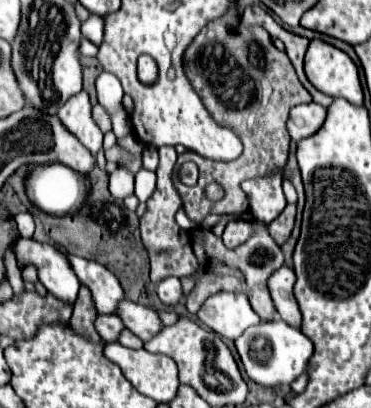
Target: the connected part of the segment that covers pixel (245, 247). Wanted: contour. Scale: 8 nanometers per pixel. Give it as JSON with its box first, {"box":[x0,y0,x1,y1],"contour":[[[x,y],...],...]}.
{"box":[205,220,285,322],"contour":[[[253,220],[253,234],[249,236],[247,242],[243,242],[235,250],[225,250],[221,238],[217,238],[217,236],[213,236],[213,232],[209,232],[207,240],[205,240],[205,252],[207,252],[209,260],[215,260],[219,256],[229,266],[235,266],[235,268],[239,268],[245,274],[245,278],[247,278],[247,292],[245,294],[251,300],[251,306],[255,308],[255,312],[261,316],[261,320],[269,322],[269,320],[273,320],[277,316],[275,304],[271,304],[271,294],[267,292],[267,276],[271,276],[271,272],[275,272],[277,268],[281,268],[283,262],[285,262],[285,258],[283,258],[281,246],[273,240],[273,236],[269,234],[265,222]]]}

